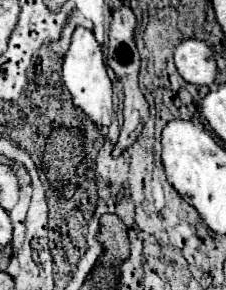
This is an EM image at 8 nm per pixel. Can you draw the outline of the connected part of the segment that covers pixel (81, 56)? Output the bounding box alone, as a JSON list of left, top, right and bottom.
[63,27,113,127]

